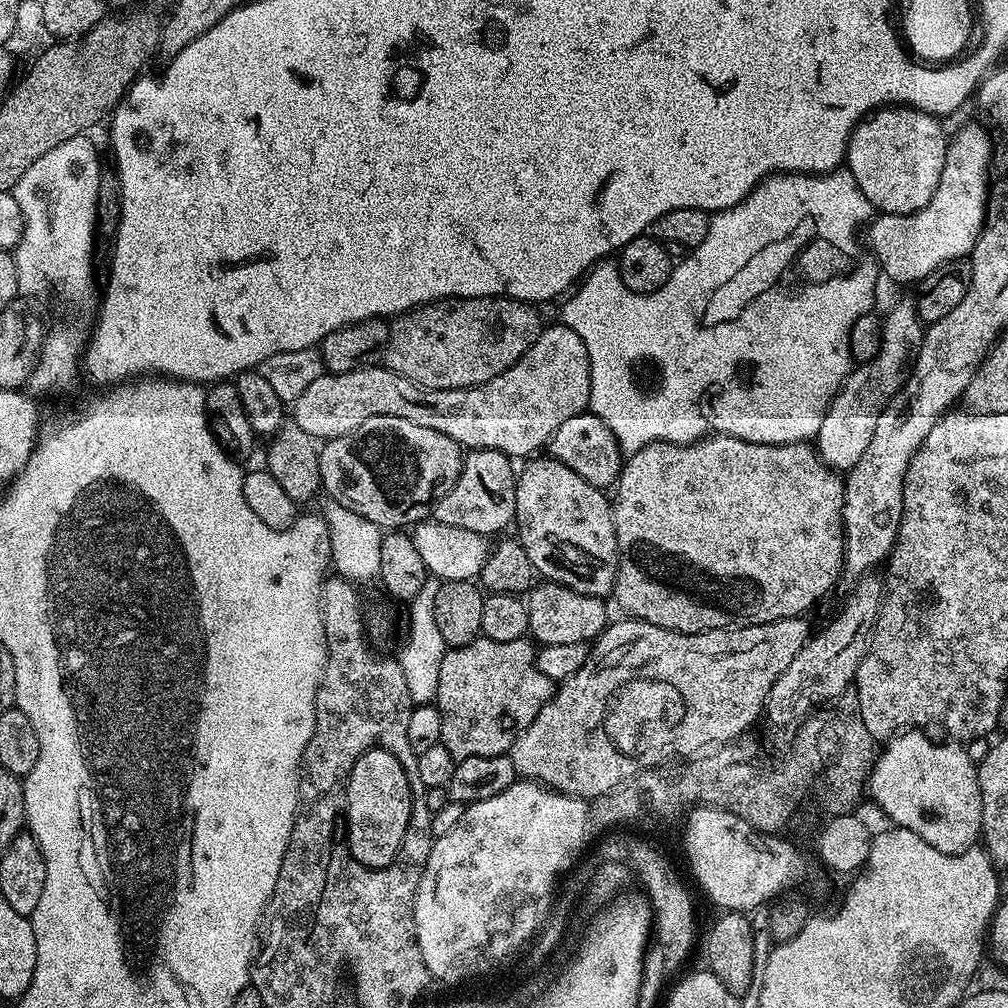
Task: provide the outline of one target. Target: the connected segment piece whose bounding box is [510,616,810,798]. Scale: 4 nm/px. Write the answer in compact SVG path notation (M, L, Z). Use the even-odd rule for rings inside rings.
M791 616L776 620L772 624L748 624L744 628L715 628L709 632L672 632L662 626L654 626L645 620L633 620L631 618L620 618L620 621L609 623L608 627L596 637L591 645L586 662L571 678L563 681L553 691L552 697L538 710L538 718L530 722L530 726L523 729L513 739L512 751L510 753L517 777L534 780L545 788L553 788L555 792L565 792L568 796L579 796L581 798L595 798L605 796L625 784L634 774L653 767L652 756L680 756L676 758L692 758L713 746L719 746L737 740L749 731L748 728L756 719L761 719L768 703L768 695L778 682L782 670L794 662L794 654L802 650L810 639L807 619L804 616Z

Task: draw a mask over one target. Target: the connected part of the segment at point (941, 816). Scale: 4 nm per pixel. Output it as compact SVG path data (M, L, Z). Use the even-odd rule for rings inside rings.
M905 730L891 738L889 743L885 745L881 754L876 757L876 765L872 768L872 773L868 776L866 785L867 795L872 795L872 800L889 816L891 823L898 828L905 828L911 832L916 832L918 838L922 838L922 842L930 842L930 846L934 846L934 850L942 850L942 854L962 854L966 849L973 847L981 839L980 823L982 822L982 794L978 790L978 774L976 773L976 765L972 764L970 758L967 757L966 747L956 742L944 742L948 744L939 744L936 740L931 740L931 735L925 734L920 730Z

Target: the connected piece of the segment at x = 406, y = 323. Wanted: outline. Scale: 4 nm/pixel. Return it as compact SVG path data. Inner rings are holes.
M483 296L465 300L435 300L421 308L412 308L391 321L388 343L382 353L383 363L412 384L422 388L473 388L490 382L505 372L540 337L542 321L535 307L508 296Z

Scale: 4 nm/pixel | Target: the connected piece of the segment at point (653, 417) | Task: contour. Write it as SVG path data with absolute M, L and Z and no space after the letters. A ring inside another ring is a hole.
M841 166L835 172L823 174L786 172L767 176L742 202L715 213L709 219L706 238L702 238L702 242L698 242L698 246L685 255L688 257L681 264L679 261L673 267L670 278L666 278L661 288L650 294L631 292L620 280L615 259L597 260L579 281L575 291L563 301L565 304L560 308L558 320L574 330L574 334L578 334L578 338L582 338L586 346L586 354L590 358L588 408L598 418L602 418L606 426L610 426L621 453L638 452L645 444L657 444L659 440L667 444L693 444L709 434L733 436L755 444L803 444L811 441L818 434L818 426L822 426L822 418L826 418L826 410L836 396L836 391L844 385L845 378L854 367L848 345L850 330L854 322L862 318L862 314L873 311L874 308L872 303L876 300L878 265L871 251L861 241L861 245L856 241L856 231L860 227L861 231L869 223L873 212L872 204L866 194L862 194L858 182L854 182L854 174L850 174L847 167ZM634 353L656 367L656 372L660 375L654 380L655 388L657 384L656 392L655 388L643 392L634 387L637 373L628 369L628 362Z

